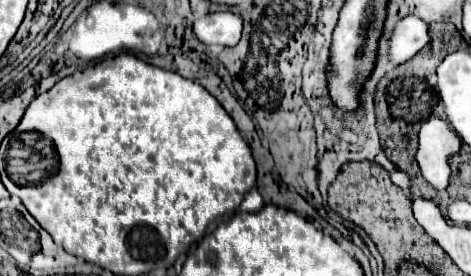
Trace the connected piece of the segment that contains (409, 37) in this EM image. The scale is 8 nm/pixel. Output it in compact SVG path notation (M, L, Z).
M406 16L394 28L390 40L390 58L394 64L408 62L414 54L418 54L424 46L430 44L430 28L424 20L416 16Z

